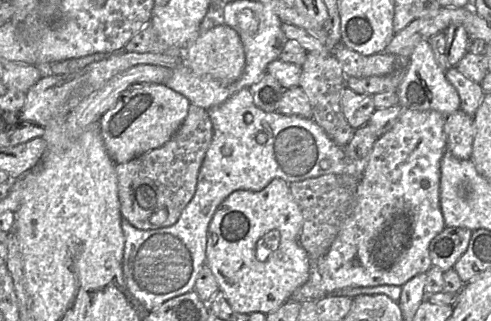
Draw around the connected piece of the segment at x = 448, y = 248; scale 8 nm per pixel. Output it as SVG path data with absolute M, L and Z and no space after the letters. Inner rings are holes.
M445 227L429 244L432 266L442 272L452 269L467 250L471 235L466 228Z

